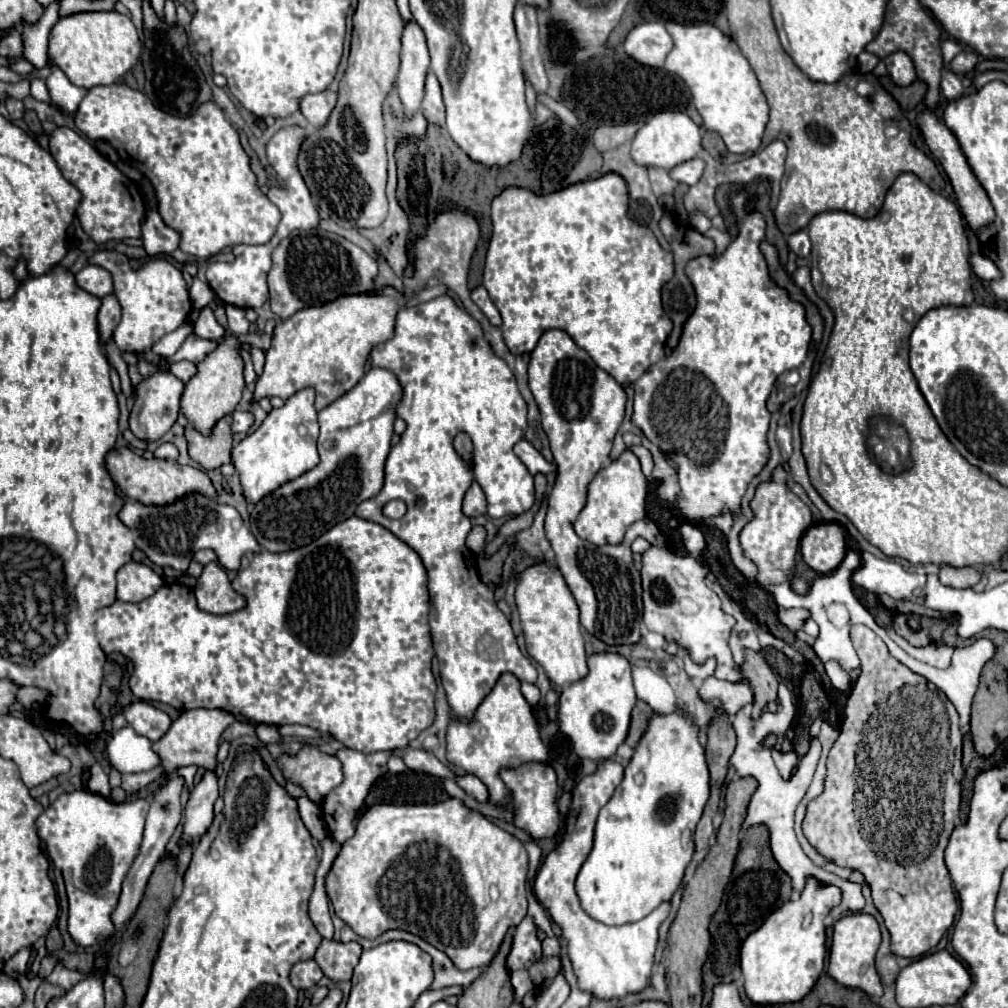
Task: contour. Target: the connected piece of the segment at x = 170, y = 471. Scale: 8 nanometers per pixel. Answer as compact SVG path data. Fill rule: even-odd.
M129 447L113 449L107 455L105 463L107 463L107 471L111 473L113 481L125 491L125 495L143 505L171 505L173 501L179 501L181 497L189 493L201 493L209 499L217 499L217 489L213 487L207 473L195 467L169 463L163 459L143 459L135 455Z

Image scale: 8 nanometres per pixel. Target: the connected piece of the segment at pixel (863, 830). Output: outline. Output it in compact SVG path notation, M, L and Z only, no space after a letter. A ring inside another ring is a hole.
M853 625L851 627L851 641L853 647L861 659L861 673L859 679L849 695L849 701L845 705L845 715L843 715L843 723L841 723L841 731L837 741L833 743L831 751L829 751L829 759L827 759L827 777L825 777L825 791L815 797L809 807L807 807L807 815L803 819L803 833L809 839L809 843L813 847L817 847L819 853L823 853L829 861L841 865L841 867L849 867L849 869L857 869L865 875L865 879L871 885L871 893L873 893L873 903L875 907L881 911L883 919L885 919L885 927L891 933L891 951L899 957L921 957L923 953L931 951L939 939L947 933L947 929L953 925L955 921L955 913L959 909L957 905L957 897L953 893L953 885L951 885L951 877L949 871L943 871L943 851L947 847L949 835L955 827L955 817L959 813L959 803L961 803L961 777L963 777L963 767L961 767L961 733L959 733L959 717L955 711L951 711L953 707L949 705L949 701L939 693L937 687L931 689L929 681L917 673L913 673L911 669L907 669L905 665L901 665L895 657L891 657L891 653L887 651L887 645L883 643L881 637L877 637L869 627L865 625Z

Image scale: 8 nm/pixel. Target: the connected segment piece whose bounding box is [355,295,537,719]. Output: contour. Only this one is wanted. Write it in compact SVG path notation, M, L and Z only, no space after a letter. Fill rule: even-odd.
M441 295L427 303L401 309L397 313L395 337L391 341L375 345L369 353L369 359L371 367L387 369L397 377L403 395L395 407L395 413L407 423L407 429L401 435L401 441L389 451L383 489L375 497L363 501L357 507L355 515L383 525L421 555L421 561L427 569L430 599L428 622L433 649L439 659L441 683L455 717L469 719L483 697L493 689L497 677L503 671L513 673L519 681L537 681L535 667L517 647L509 619L495 605L493 589L487 587L477 575L475 557L465 544L471 523L469 517L465 517L461 511L465 487L469 487L473 481L477 481L485 491L487 511L495 519L521 515L533 505L533 475L513 453L513 445L523 437L527 429L527 405L517 389L513 371L501 357L495 355L481 331L481 325L473 317L469 317L469 313L465 313L465 309L461 309L449 295ZM461 431L467 433L471 441L477 441L477 465L473 469L469 469L467 461L459 457L453 447L453 439ZM391 499L401 499L407 505L407 513L399 521L391 521L381 513L381 507Z

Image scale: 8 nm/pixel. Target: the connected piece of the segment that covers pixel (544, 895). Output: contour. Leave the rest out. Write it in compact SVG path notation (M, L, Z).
M603 759L597 763L595 773L583 777L575 785L577 817L573 829L567 829L563 841L547 855L533 885L537 899L549 909L553 921L563 931L563 939L567 939L567 953L573 971L577 975L579 987L601 999L625 997L627 993L637 993L647 985L647 977L653 967L653 955L657 949L657 929L671 911L671 903L661 903L641 921L609 927L589 917L579 903L575 891L575 879L581 865L585 863L587 855L593 849L595 819L599 809L611 799L615 787L621 783L621 777L623 777L623 765L619 765L613 759Z

